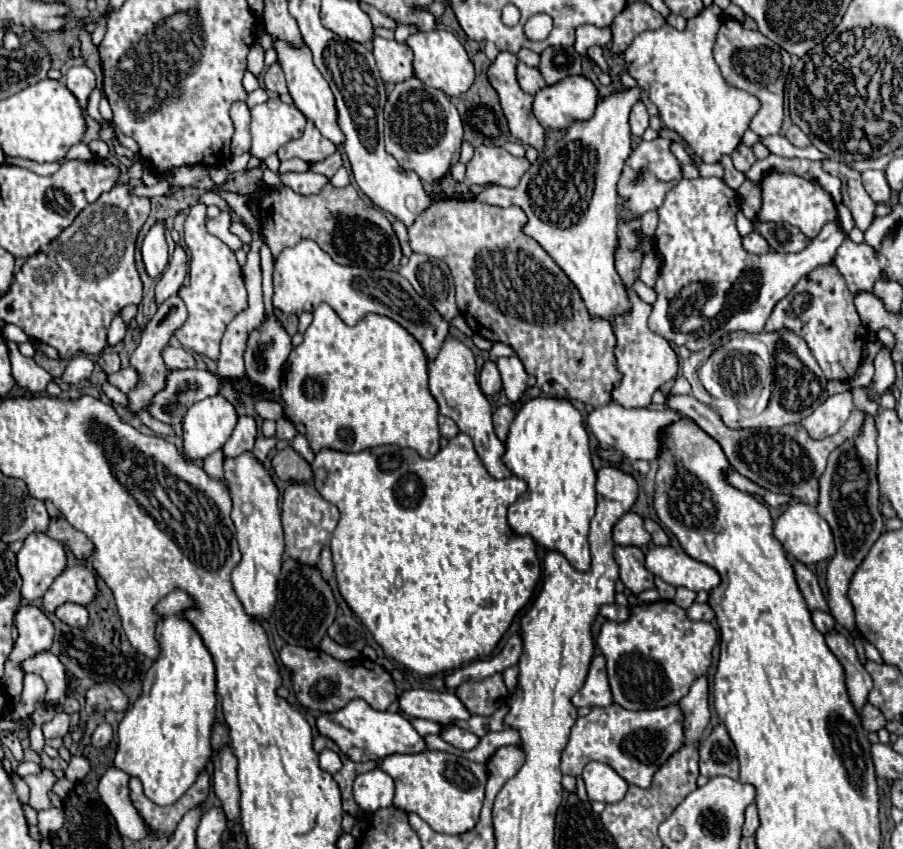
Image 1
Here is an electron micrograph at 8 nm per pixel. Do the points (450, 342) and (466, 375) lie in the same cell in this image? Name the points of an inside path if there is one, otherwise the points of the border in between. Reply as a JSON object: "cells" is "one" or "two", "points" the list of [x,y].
{"cells":"one","points":[[451,360]]}

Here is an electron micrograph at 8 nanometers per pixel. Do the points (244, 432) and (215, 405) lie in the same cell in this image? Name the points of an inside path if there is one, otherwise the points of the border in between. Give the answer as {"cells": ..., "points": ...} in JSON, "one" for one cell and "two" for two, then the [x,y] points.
{"cells":"two","points":[[222,449],[222,446],[226,444],[226,442],[230,439],[231,433],[234,431],[234,428],[236,427],[239,418]]}

